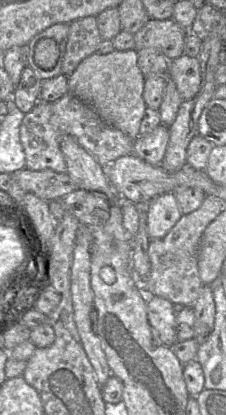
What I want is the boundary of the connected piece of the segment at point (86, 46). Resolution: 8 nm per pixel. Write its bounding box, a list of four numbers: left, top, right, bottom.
[62,16,102,77]

